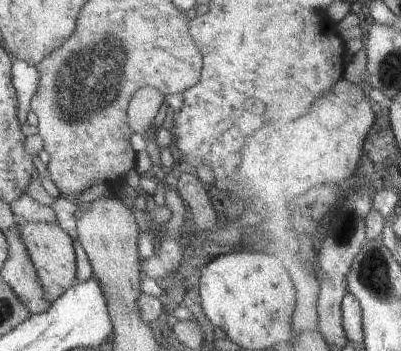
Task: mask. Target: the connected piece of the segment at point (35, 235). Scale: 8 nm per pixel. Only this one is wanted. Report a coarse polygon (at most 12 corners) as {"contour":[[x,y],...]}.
{"contour":[[57,223],[16,229],[47,301],[78,282],[73,241]]}

